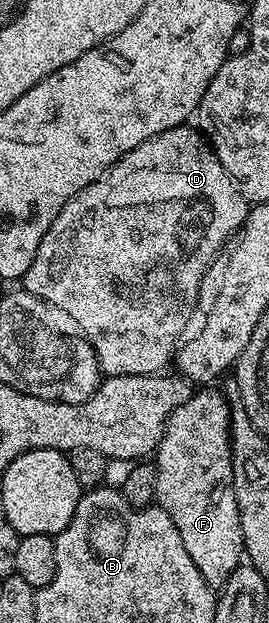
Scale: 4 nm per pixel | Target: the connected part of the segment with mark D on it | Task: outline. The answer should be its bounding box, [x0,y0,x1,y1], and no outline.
[21,125,249,376]

